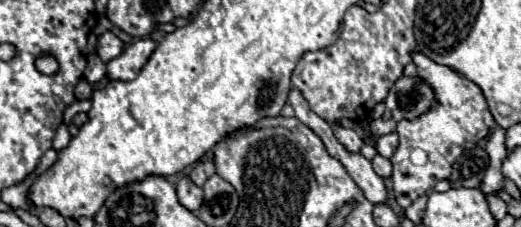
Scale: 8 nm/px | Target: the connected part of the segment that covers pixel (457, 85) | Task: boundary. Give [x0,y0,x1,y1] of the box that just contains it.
[390,52,496,208]

